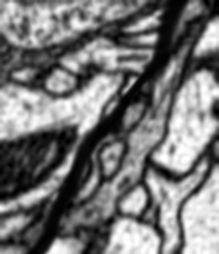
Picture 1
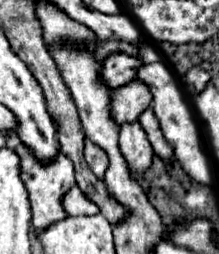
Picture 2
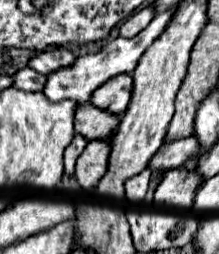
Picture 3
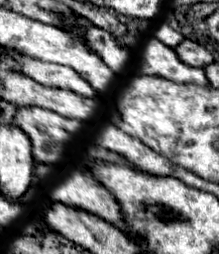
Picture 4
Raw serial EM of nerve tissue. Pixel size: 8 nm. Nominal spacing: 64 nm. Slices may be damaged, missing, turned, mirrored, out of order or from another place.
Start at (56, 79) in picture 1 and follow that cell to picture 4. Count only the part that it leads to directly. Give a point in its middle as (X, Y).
(193, 54)

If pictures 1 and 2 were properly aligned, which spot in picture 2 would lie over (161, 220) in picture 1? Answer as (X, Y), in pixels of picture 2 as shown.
(54, 222)

